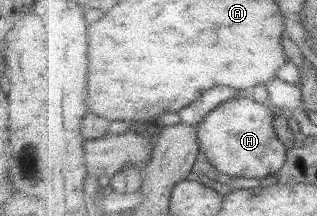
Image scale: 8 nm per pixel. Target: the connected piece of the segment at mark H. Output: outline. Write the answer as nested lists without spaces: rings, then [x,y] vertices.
[[[250,93],[236,96],[220,104],[197,126],[202,150],[213,166],[231,177],[262,179],[277,175],[288,162],[290,149],[281,140],[276,117],[267,102],[258,102]]]

